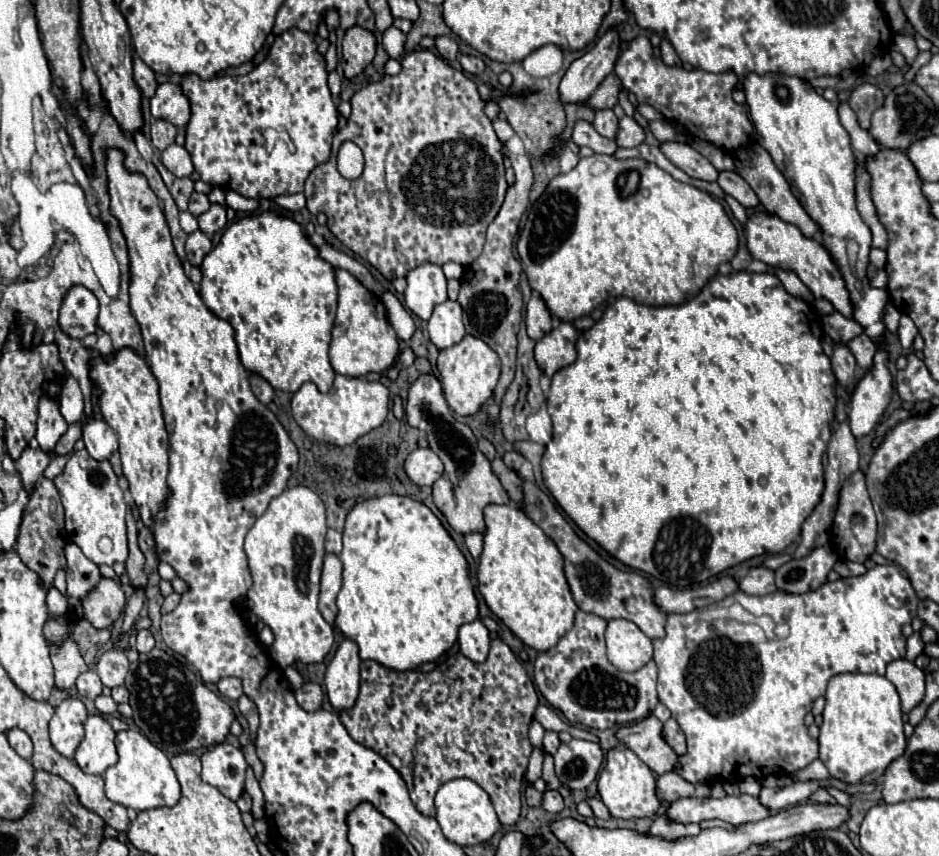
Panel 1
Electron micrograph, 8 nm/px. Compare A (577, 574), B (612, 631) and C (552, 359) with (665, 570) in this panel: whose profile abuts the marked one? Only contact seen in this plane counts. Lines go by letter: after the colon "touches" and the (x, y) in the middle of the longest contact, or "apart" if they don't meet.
A: touches (557, 506)
B: apart
C: touches (575, 359)

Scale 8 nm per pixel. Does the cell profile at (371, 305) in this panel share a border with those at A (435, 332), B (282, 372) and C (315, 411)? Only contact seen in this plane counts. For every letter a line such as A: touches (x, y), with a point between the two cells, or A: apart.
A: apart
B: touches (333, 323)
C: touches (350, 376)

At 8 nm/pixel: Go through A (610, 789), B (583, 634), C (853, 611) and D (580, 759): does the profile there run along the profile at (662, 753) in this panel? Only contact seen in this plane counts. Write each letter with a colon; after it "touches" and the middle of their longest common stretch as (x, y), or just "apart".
A: touches (638, 756)
B: touches (634, 721)
C: touches (676, 764)
D: apart

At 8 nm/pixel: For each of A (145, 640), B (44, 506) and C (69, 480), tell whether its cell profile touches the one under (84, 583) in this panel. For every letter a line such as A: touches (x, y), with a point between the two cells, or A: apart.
A: apart
B: touches (65, 555)
C: touches (83, 553)

